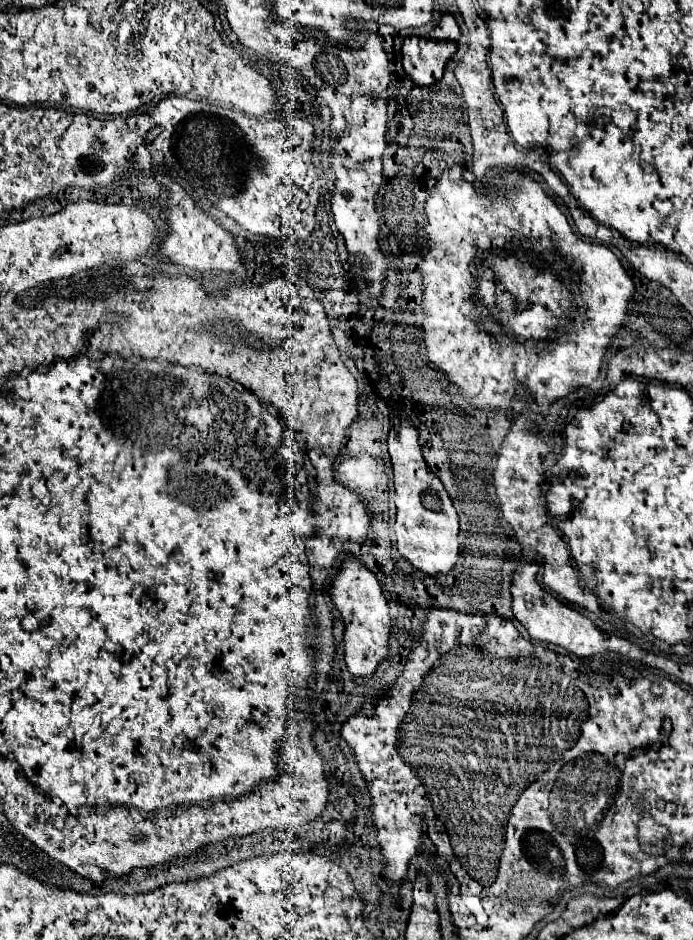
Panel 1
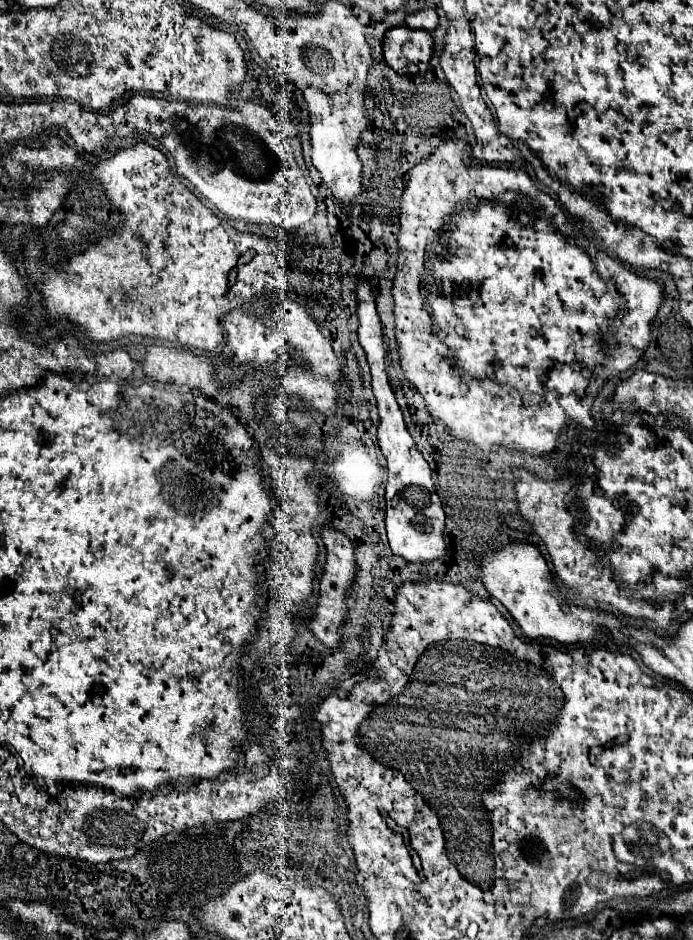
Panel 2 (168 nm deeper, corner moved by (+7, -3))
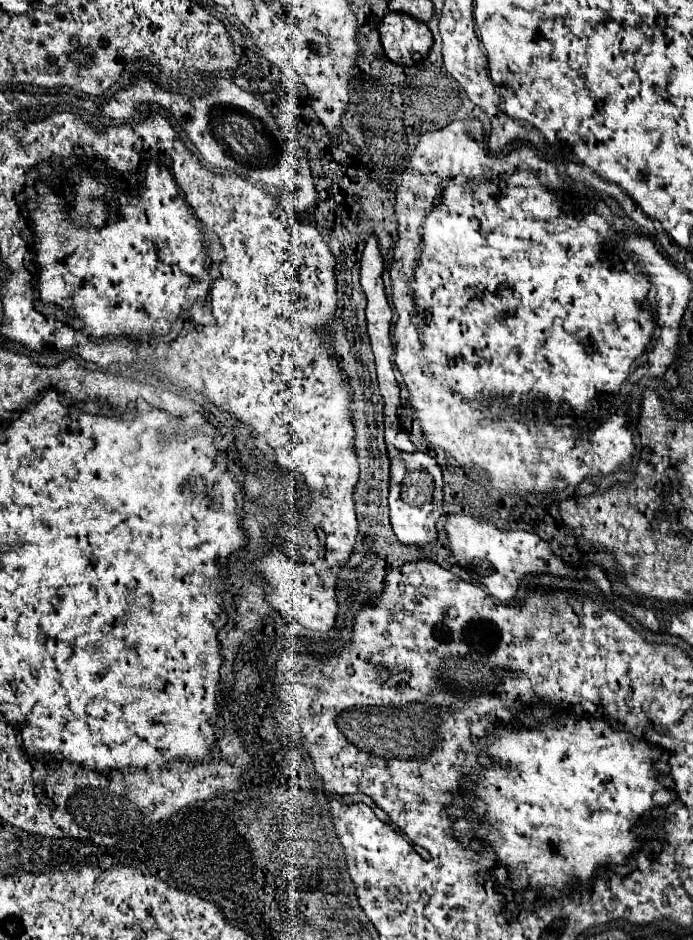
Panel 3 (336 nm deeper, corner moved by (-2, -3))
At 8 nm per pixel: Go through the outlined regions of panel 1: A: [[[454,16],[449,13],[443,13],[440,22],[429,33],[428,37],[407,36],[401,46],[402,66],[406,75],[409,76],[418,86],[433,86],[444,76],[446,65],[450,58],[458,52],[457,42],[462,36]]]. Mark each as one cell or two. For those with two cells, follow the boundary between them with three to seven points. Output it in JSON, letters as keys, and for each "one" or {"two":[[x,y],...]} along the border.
{"A":{"two":[[428,37],[452,39],[456,42]]}}

